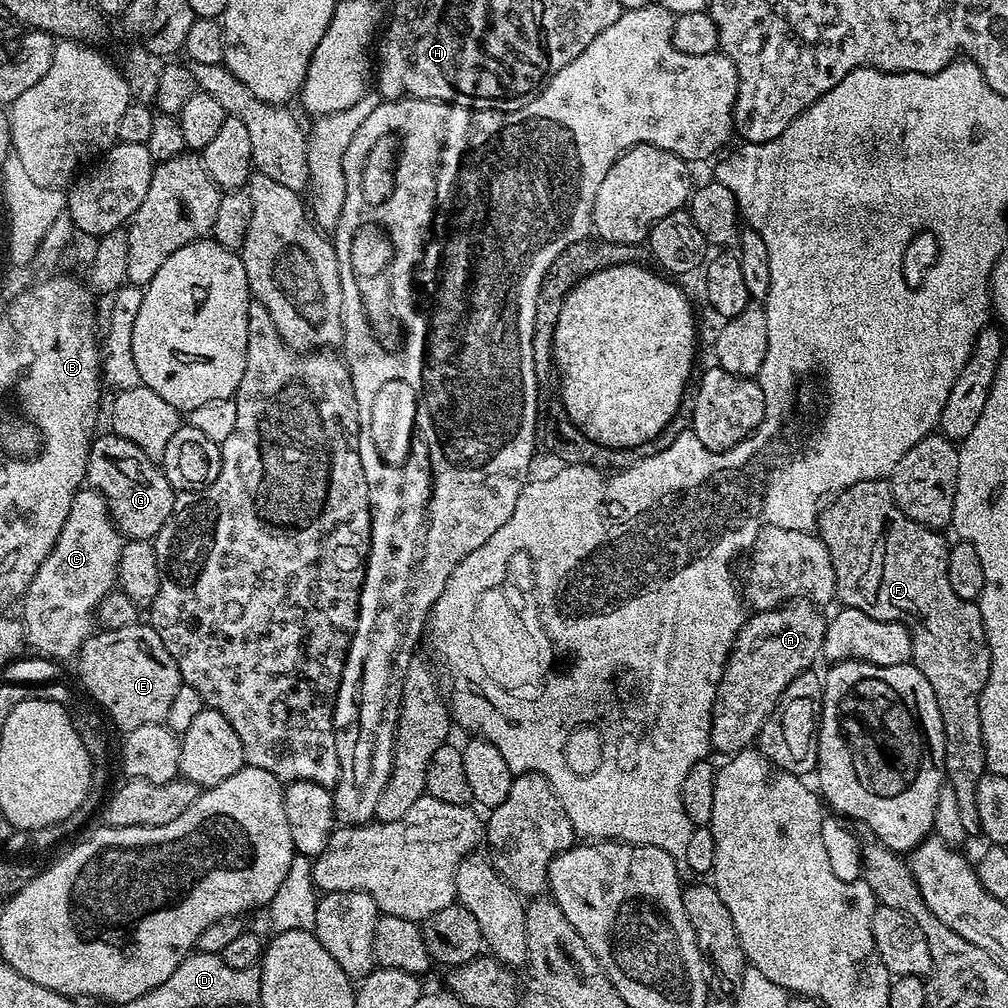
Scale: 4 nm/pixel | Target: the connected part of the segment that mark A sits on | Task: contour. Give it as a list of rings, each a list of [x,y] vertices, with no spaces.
[[[797,598],[781,604],[779,608],[765,612],[753,611],[745,619],[732,653],[728,655],[720,685],[716,688],[716,701],[712,707],[712,748],[715,751],[731,754],[749,747],[759,737],[760,727],[776,708],[786,686],[790,686],[790,682],[794,682],[798,674],[809,671],[816,659],[821,659],[826,616],[820,612],[823,611],[817,605],[807,599]]]

